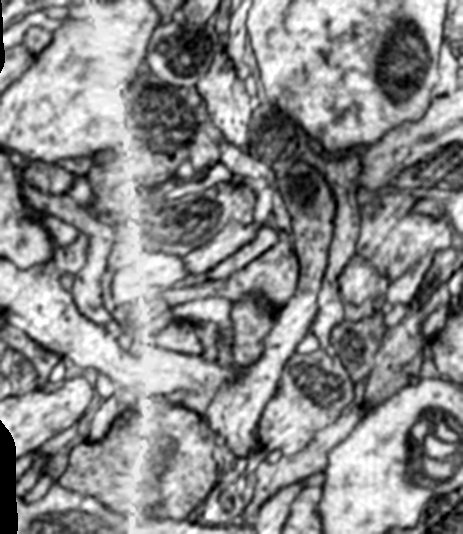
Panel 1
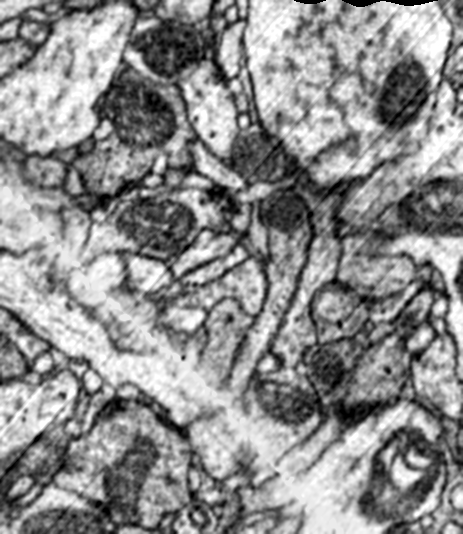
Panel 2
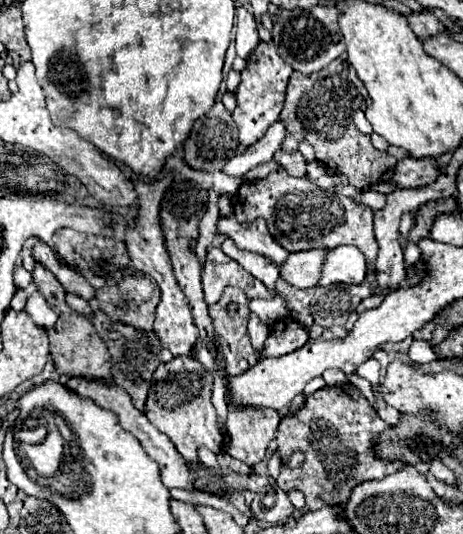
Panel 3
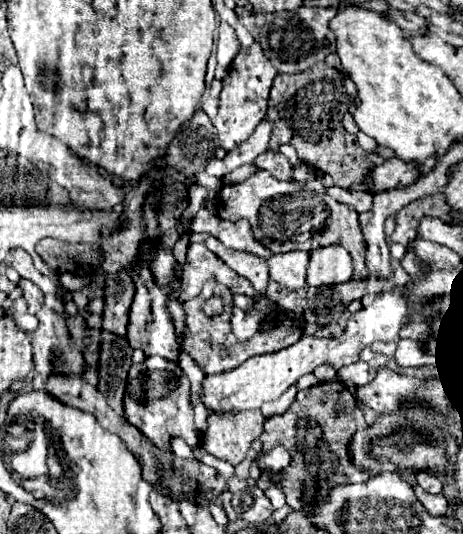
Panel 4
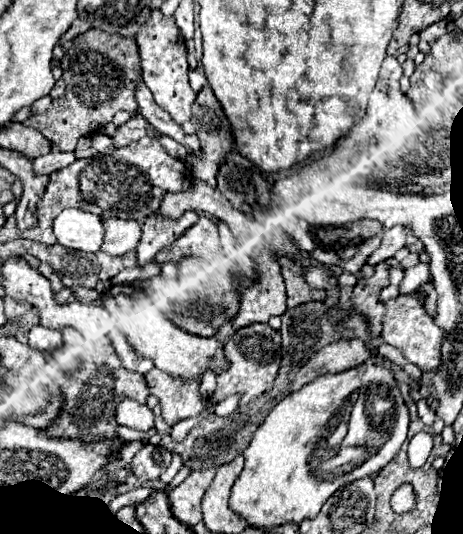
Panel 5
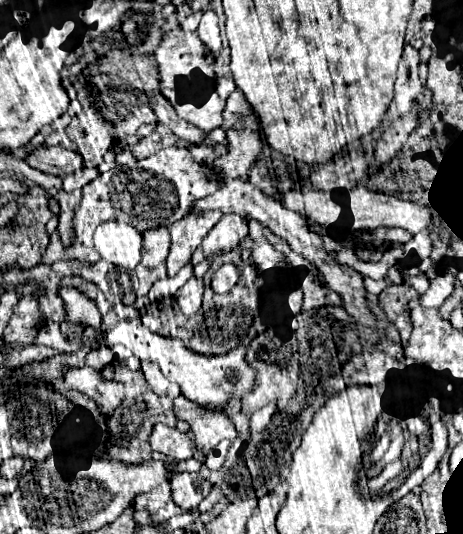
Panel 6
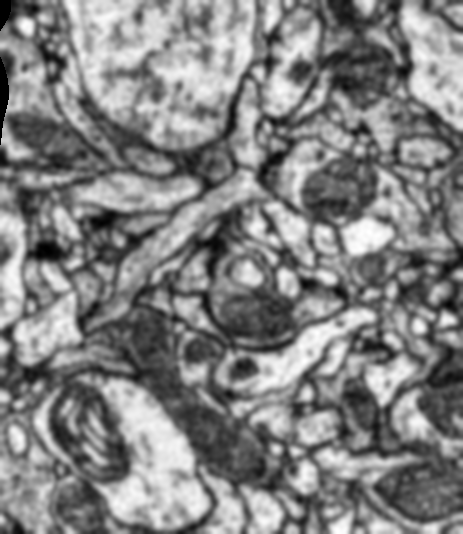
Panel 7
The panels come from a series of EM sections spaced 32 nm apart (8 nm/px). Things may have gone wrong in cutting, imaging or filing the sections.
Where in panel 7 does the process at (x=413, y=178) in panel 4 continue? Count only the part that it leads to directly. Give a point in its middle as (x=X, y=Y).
(x=420, y=152)

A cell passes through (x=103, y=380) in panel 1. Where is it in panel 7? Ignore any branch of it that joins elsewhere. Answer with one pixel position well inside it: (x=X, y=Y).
(x=390, y=340)

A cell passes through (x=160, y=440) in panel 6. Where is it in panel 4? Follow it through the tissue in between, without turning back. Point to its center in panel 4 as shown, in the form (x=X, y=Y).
(x=274, y=461)

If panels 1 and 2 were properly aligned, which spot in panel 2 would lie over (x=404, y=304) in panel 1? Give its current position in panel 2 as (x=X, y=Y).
(x=387, y=325)

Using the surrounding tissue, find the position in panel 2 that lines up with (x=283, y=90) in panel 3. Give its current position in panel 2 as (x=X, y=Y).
(x=187, y=103)

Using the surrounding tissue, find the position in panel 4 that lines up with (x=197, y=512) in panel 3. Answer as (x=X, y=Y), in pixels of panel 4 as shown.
(x=174, y=506)

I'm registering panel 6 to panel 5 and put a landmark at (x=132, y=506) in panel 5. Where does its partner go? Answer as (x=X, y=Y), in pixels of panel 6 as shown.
(x=177, y=532)

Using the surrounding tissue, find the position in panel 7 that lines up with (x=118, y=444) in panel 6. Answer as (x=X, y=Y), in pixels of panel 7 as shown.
(x=371, y=432)

